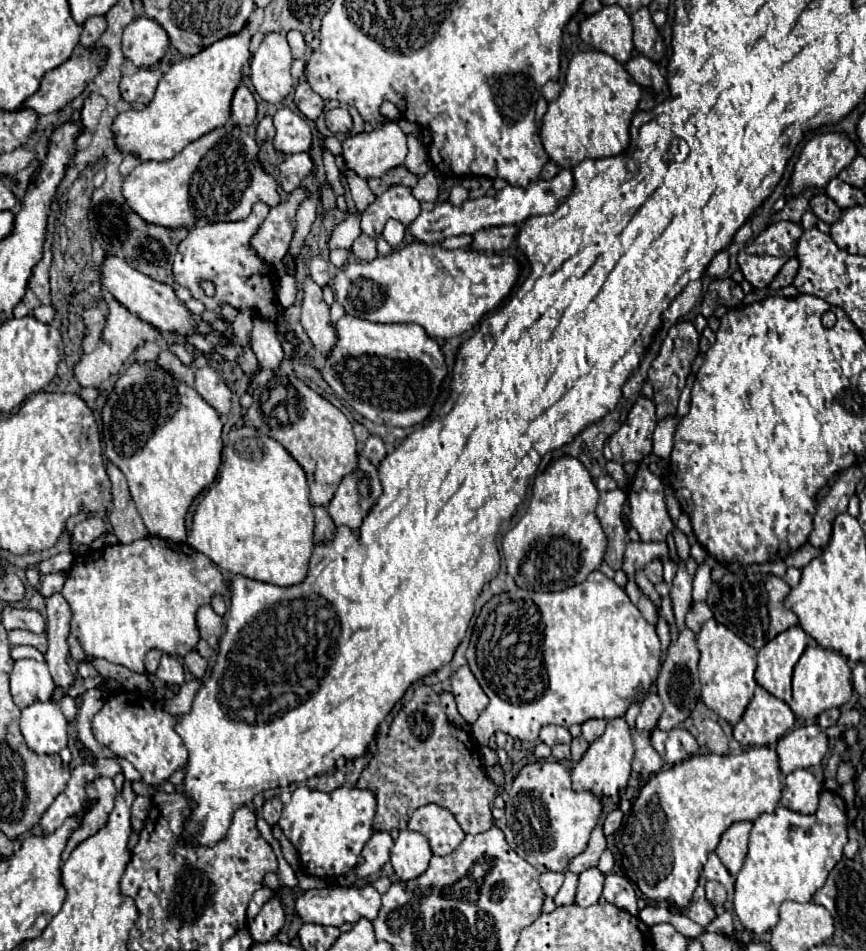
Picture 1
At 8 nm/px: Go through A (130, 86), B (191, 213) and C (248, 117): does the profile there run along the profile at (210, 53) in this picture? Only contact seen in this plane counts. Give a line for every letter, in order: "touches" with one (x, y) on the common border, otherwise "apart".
A: touches (154, 92)
B: touches (186, 145)
C: touches (231, 100)

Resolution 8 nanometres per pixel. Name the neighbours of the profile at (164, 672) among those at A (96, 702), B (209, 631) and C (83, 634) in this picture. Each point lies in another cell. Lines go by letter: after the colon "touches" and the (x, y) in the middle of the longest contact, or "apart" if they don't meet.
A: apart
B: apart
C: touches (171, 654)

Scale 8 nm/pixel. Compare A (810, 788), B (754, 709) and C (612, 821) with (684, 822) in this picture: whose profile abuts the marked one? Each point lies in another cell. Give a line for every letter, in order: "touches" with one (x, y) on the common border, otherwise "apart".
A: touches (780, 791)
B: touches (759, 746)
C: touches (622, 824)

